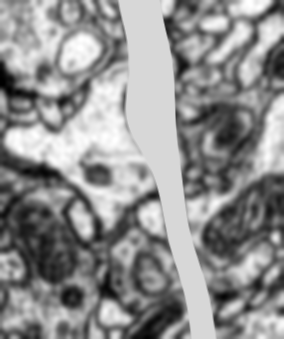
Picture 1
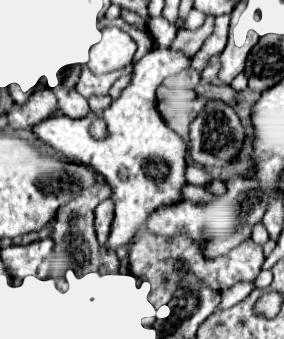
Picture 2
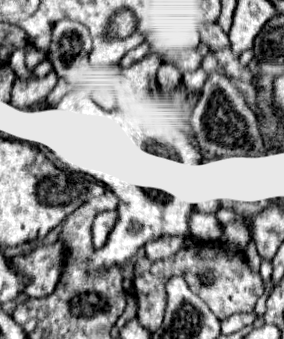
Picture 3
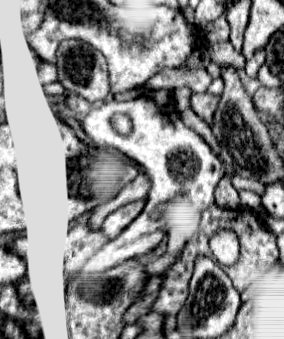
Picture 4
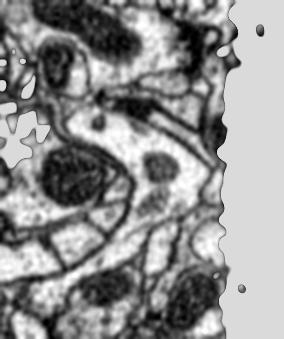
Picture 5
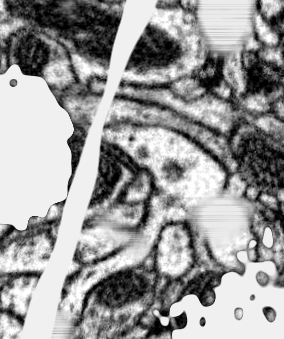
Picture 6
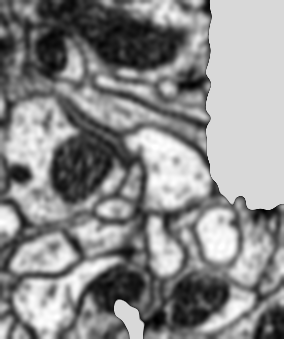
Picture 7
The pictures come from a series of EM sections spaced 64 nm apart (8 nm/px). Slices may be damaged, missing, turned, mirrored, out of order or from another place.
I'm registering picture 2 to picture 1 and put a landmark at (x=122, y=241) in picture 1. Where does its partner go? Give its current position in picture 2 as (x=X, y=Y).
(x=134, y=240)

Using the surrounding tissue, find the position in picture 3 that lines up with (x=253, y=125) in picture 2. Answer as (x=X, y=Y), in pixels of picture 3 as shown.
(x=256, y=108)

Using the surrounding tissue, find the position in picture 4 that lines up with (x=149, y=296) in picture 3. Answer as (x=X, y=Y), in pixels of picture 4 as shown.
(x=170, y=278)

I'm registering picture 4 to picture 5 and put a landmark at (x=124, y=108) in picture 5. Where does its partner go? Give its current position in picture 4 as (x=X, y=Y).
(x=149, y=104)

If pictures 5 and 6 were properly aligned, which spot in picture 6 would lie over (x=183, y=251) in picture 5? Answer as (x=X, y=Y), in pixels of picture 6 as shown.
(x=195, y=253)

